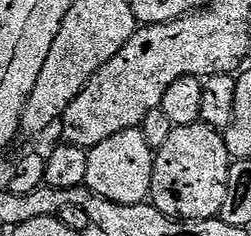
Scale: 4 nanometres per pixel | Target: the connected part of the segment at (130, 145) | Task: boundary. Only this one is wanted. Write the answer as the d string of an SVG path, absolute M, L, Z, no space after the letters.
M140 128L122 130L106 142L88 149L86 178L83 187L94 194L119 204L143 204L152 194L152 175L154 174L154 149L149 146Z

